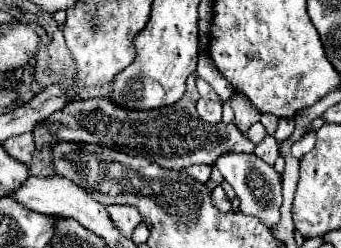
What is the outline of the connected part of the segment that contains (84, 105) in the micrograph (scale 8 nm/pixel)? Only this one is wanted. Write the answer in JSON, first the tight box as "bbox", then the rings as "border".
{"bbox":[49,73,257,169],"border":[[[191,73],[187,79],[187,91],[181,101],[169,107],[151,109],[151,111],[127,111],[123,107],[113,105],[109,99],[85,99],[85,101],[73,101],[67,105],[67,109],[57,111],[49,117],[53,121],[53,135],[57,139],[67,141],[81,141],[81,143],[99,143],[113,147],[127,155],[139,155],[149,157],[157,165],[165,169],[185,169],[189,165],[205,163],[211,165],[219,155],[223,153],[253,153],[257,147],[253,141],[249,141],[233,123],[205,123],[197,111],[195,103],[199,99],[197,91],[197,73]]]}

